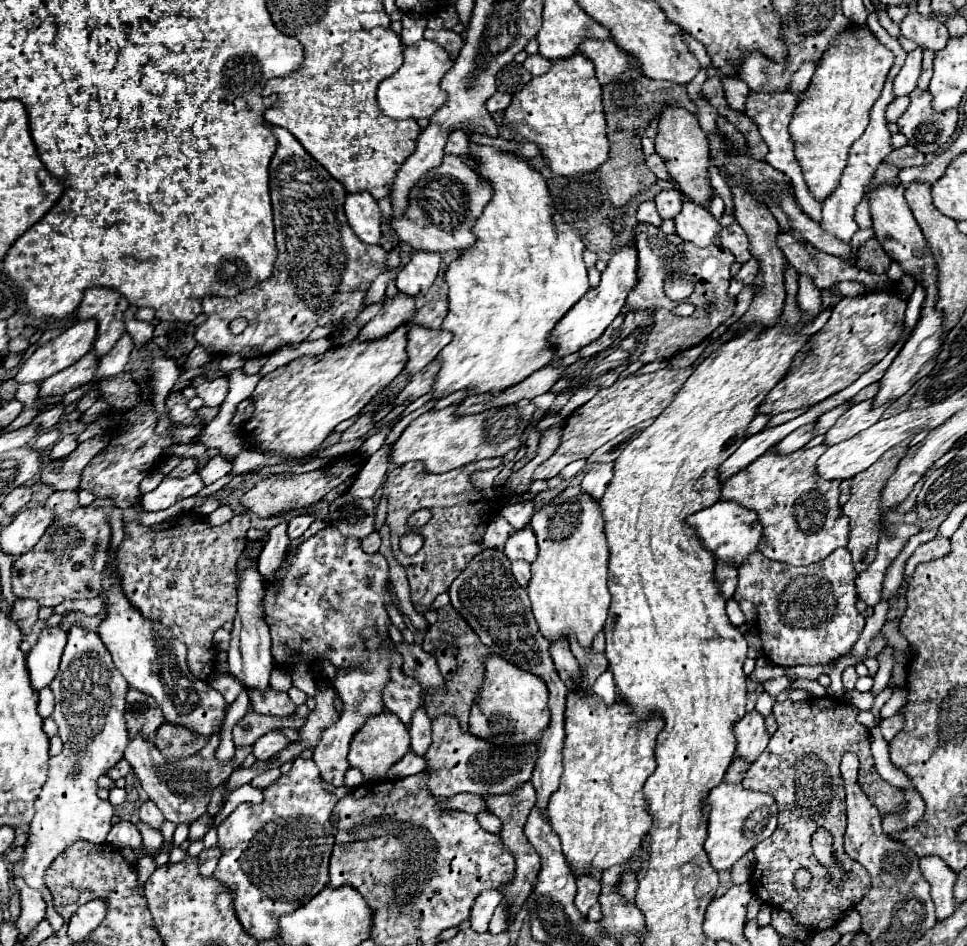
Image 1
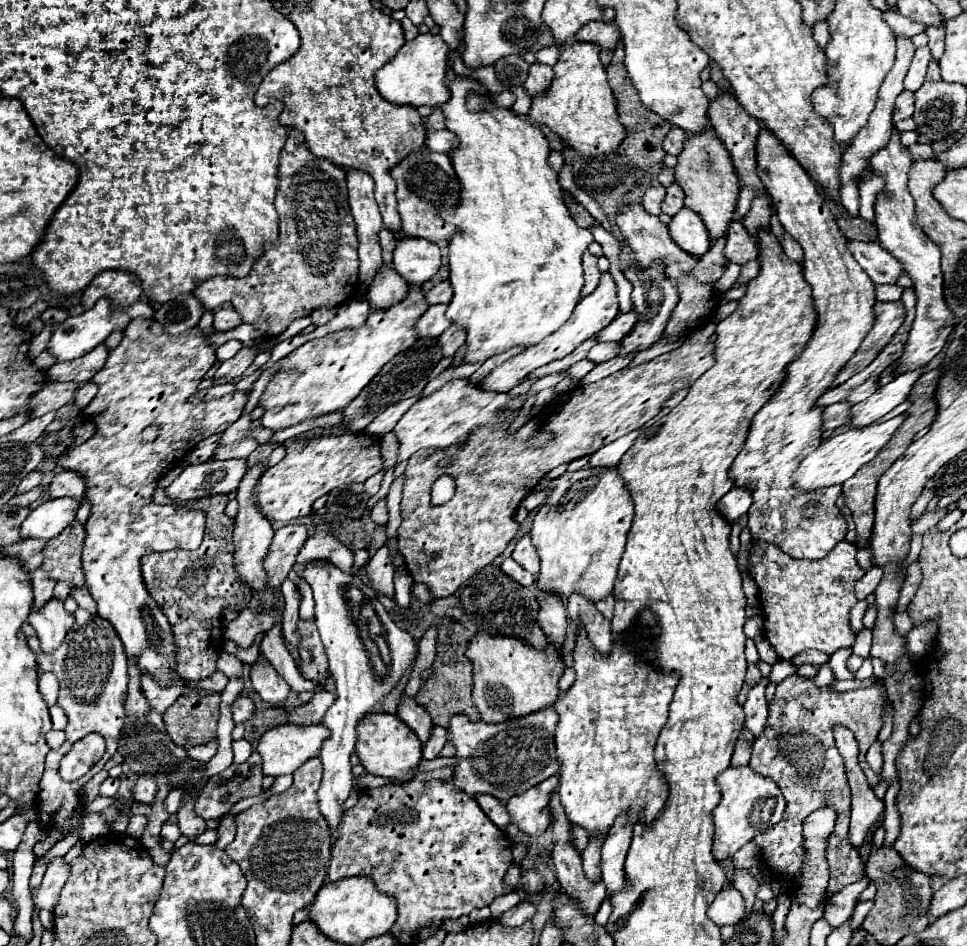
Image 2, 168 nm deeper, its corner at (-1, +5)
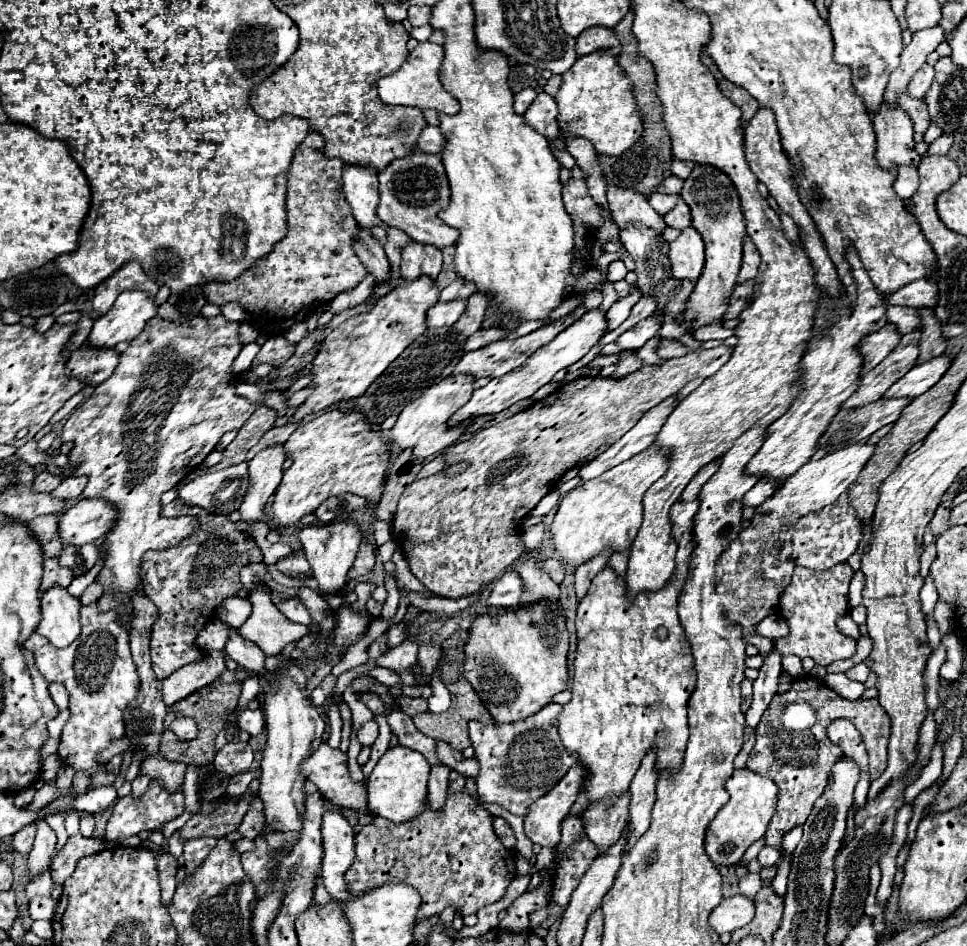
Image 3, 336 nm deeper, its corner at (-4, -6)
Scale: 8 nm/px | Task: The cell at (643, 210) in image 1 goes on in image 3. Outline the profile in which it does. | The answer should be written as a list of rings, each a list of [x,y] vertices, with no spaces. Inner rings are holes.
[[[653,192],[649,196],[649,204],[655,208],[657,214],[665,216],[665,212],[669,212],[675,204],[677,204],[679,196],[667,196],[667,194],[659,194],[659,192]]]

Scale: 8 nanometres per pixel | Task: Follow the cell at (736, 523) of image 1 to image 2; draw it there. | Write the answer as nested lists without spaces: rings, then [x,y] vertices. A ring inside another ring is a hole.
[[[734,487],[732,491],[728,491],[720,503],[718,503],[718,509],[722,511],[722,515],[728,519],[728,521],[734,521],[738,519],[740,515],[744,515],[752,505],[752,497],[750,497],[750,491],[748,489],[738,489]]]

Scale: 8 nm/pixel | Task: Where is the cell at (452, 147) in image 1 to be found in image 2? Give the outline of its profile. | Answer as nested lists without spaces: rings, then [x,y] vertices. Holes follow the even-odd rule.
[[[448,129],[442,131],[428,131],[426,135],[426,147],[430,151],[440,151],[440,153],[450,153],[458,145],[458,137],[450,133]]]

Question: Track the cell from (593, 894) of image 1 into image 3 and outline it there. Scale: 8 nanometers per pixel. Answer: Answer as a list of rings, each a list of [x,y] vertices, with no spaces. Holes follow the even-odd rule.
[[[629,792],[617,800],[617,804],[609,812],[601,812],[601,808],[589,808],[589,824],[585,826],[587,838],[597,846],[599,854],[607,852],[621,838],[627,820]]]

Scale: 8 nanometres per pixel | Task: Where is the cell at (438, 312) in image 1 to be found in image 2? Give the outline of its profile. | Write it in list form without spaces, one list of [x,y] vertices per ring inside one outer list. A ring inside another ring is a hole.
[[[440,281],[438,285],[434,285],[434,287],[426,293],[426,301],[428,301],[430,305],[436,305],[436,303],[450,303],[450,297],[452,297],[450,281]]]

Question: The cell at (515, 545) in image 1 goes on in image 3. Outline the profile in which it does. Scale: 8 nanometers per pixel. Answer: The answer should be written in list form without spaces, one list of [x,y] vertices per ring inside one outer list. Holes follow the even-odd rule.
[[[557,558],[543,560],[541,568],[543,568],[543,572],[547,572],[551,576],[553,582],[557,582],[557,584],[563,582],[563,578],[565,578],[565,564],[561,564],[561,560],[557,560]]]

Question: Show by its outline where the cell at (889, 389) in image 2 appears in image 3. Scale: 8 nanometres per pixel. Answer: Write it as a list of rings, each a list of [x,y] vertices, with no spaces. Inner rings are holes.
[[[937,356],[927,364],[913,366],[911,372],[907,372],[903,378],[899,378],[885,392],[883,400],[891,400],[891,398],[909,398],[909,400],[913,400],[913,398],[925,394],[947,372],[949,364],[951,364],[949,356]]]

